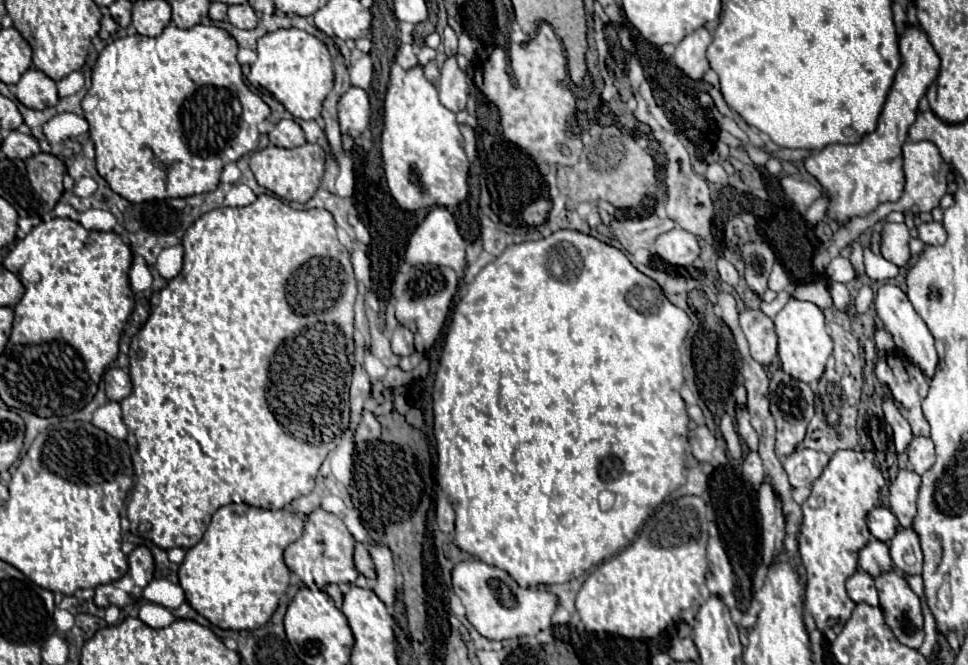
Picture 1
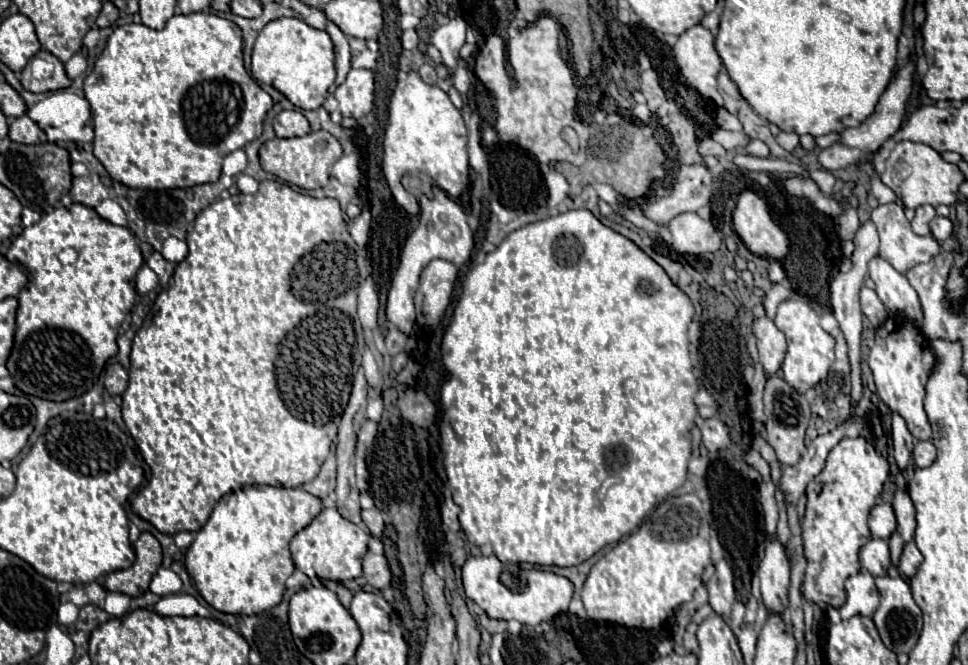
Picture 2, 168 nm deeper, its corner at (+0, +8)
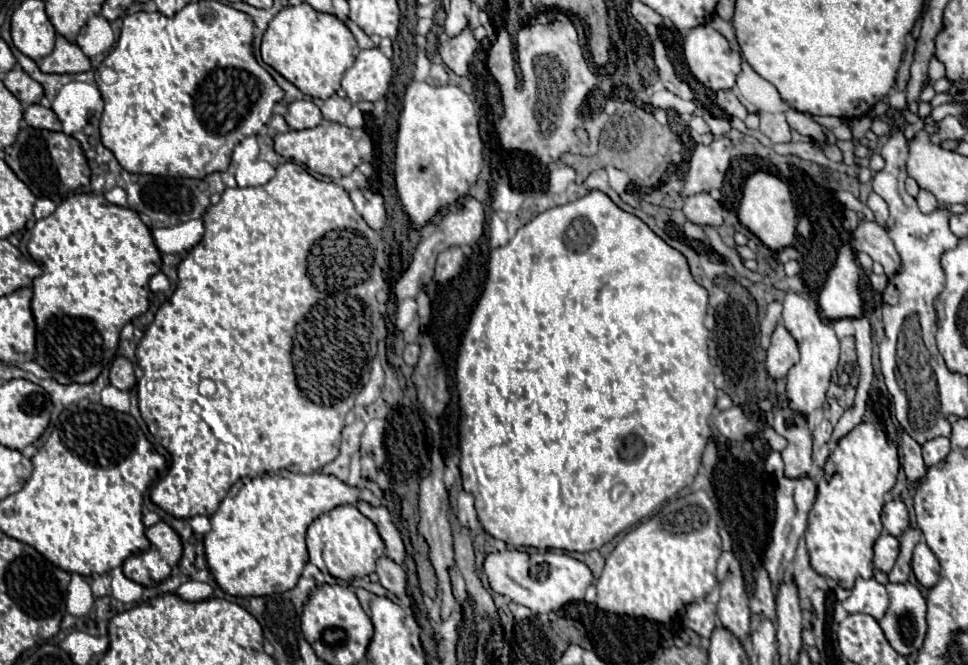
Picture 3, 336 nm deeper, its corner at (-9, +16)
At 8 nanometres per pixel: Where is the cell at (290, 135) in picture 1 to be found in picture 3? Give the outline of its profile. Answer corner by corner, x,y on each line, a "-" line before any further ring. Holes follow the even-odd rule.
297,100
287,106
285,122
293,130
305,130
305,128
315,128
323,122
323,116
319,108
311,100

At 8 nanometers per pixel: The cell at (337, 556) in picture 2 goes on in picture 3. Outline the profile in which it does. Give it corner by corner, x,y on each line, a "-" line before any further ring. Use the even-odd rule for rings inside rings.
343,504
333,508
331,512
319,516
311,526
308,527
306,533
306,545
309,554
309,561
316,565
324,576
325,583
333,585
333,579
338,582
351,582
353,578
363,578
371,572
375,572
375,560
379,556
385,554
385,544
375,528
375,524
371,524
371,520
367,520
367,516
363,516
355,506
351,504

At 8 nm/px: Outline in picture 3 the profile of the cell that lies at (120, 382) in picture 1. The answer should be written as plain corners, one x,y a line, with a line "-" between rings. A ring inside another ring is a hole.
117,356
111,364
111,384
119,390
131,390
135,386
135,372
133,364
125,356

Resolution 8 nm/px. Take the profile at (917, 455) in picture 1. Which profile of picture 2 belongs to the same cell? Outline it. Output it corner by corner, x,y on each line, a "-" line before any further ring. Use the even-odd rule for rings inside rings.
930,440
916,442
912,458
914,458
914,466
918,466
918,468
930,466
936,460
936,448
934,448
934,444

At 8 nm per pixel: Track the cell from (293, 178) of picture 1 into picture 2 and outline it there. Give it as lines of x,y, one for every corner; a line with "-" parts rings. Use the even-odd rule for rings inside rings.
324,130
310,132
300,138
274,138
264,142
260,148
260,164
266,172
304,190
324,188
332,176
332,166
340,156
342,156
340,142
330,132

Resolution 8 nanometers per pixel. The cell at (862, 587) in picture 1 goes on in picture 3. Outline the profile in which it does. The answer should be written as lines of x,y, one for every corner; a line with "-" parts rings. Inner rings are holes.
859,578
855,582
855,588
851,590
851,596
843,602
843,608
849,612
849,614
857,614
857,612
863,612
863,614
871,614
875,616
877,620
883,618
885,610
889,606
889,596
887,596
887,590
883,584
879,584
875,578

